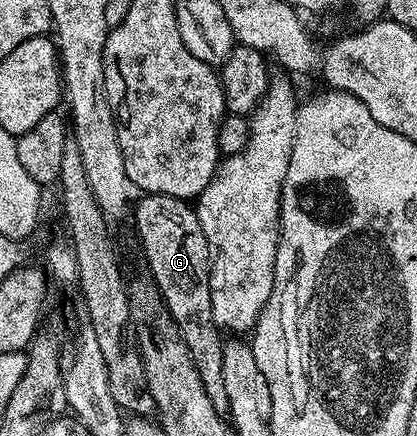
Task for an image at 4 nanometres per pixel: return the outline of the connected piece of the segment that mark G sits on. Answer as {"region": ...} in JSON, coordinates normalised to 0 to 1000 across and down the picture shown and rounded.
{"region":[[[384,443],[336,450],[319,470],[319,509],[362,615],[362,635],[381,661],[386,683],[410,729],[434,759],[434,778],[482,860],[492,906],[535,943],[544,938],[540,881],[532,869],[532,810],[537,775],[511,732],[511,686],[506,683],[506,569],[482,530],[477,498],[465,477],[441,454],[408,452]]]}

